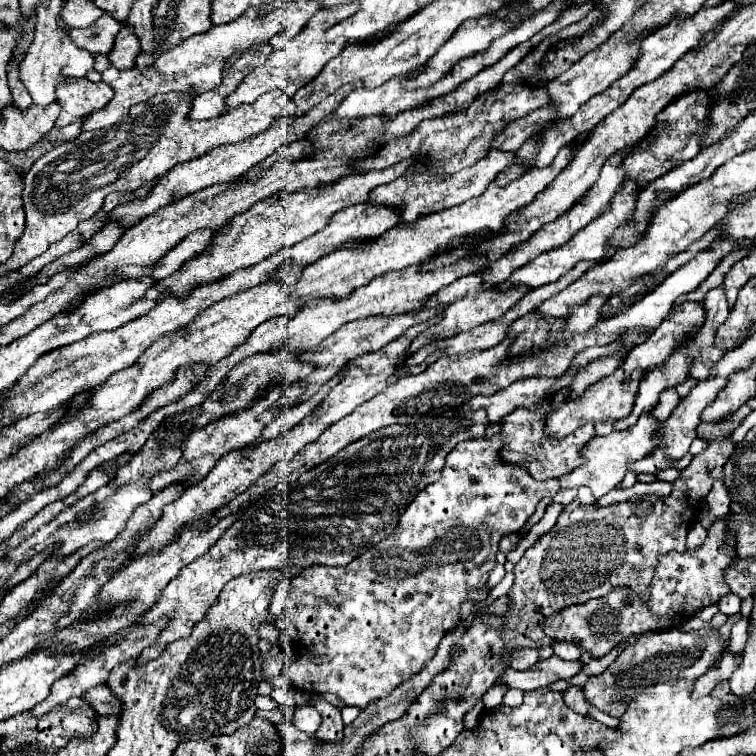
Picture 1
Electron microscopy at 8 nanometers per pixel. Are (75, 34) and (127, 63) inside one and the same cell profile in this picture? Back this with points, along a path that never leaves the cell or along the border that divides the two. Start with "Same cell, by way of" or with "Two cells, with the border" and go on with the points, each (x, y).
Two cells, with the border (107, 54), (112, 50), (116, 35), (120, 32), (120, 29), (124, 25)

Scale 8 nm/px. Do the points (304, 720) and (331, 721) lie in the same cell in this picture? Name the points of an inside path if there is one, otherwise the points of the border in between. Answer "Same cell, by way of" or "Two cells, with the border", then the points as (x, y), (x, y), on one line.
Two cells, with the border (312, 702), (313, 706), (318, 710), (318, 713), (320, 713), (321, 715), (321, 725), (319, 731), (316, 731), (314, 737)

